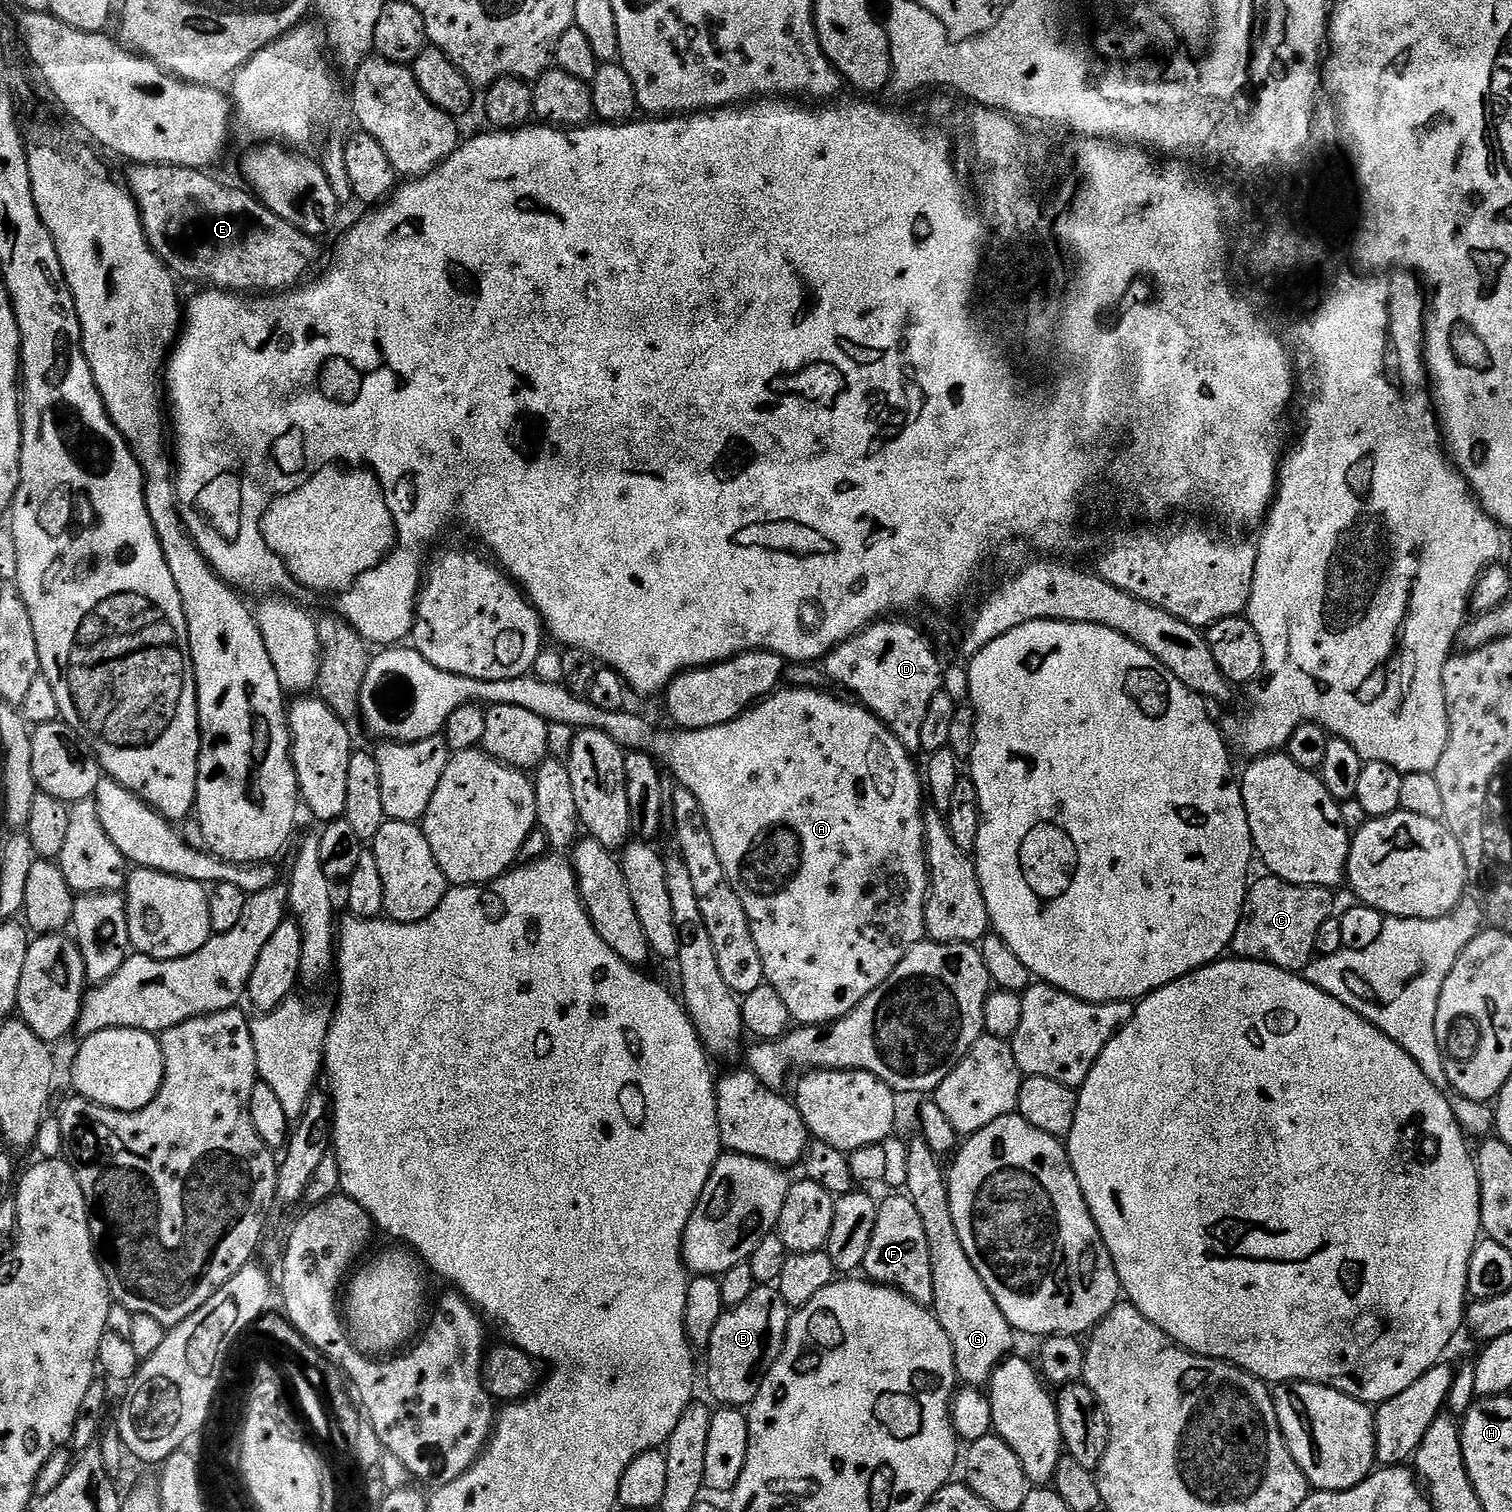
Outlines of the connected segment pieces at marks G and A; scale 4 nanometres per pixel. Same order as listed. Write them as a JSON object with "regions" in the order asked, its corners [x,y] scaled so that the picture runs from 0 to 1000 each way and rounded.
{"regions":[[[[610,753],[605,753],[600,755],[598,786],[601,794],[604,795],[604,800],[607,800],[610,806],[612,822],[615,824],[615,837],[618,843],[618,858],[615,865],[630,888],[634,915],[641,918],[650,919],[655,913],[659,903],[666,899],[670,894],[671,879],[665,869],[660,866],[657,856],[652,853],[649,843],[644,840],[644,835],[642,835],[642,829],[639,829],[636,819],[634,819],[634,811],[631,811],[631,803],[628,803],[627,778],[625,771],[622,771],[624,770],[622,765],[612,758]]],[[[257,427],[245,435],[241,451],[239,452],[237,474],[238,476],[241,476],[244,485],[249,487],[249,490],[273,492],[285,487],[292,486],[298,474],[309,466],[327,468],[341,467],[351,470],[362,479],[371,479],[379,483],[385,481],[397,483],[403,485],[403,488],[406,488],[406,491],[409,491],[413,496],[429,497],[437,506],[440,507],[449,521],[456,522],[456,525],[462,528],[462,533],[467,541],[467,549],[470,549],[472,562],[475,562],[475,570],[478,570],[479,579],[485,589],[485,591],[488,591],[488,597],[491,597],[491,602],[493,602],[493,607],[496,610],[496,615],[499,618],[499,623],[504,634],[506,649],[510,653],[515,655],[517,663],[520,663],[520,668],[522,668],[524,674],[527,678],[547,679],[564,669],[581,651],[586,649],[586,647],[589,647],[589,644],[594,639],[594,636],[597,636],[598,632],[612,621],[611,597],[614,596],[614,565],[611,563],[612,524],[610,521],[609,511],[607,508],[606,511],[605,507],[603,506],[603,503],[601,501],[603,500],[601,495],[597,494],[595,490],[590,486],[584,476],[577,474],[568,465],[560,466],[560,464],[555,463],[553,460],[548,460],[550,459],[538,454],[519,454],[511,458],[510,460],[502,464],[499,468],[493,471],[491,474],[489,474],[487,476],[483,476],[478,480],[458,484],[454,483],[444,483],[444,485],[436,484],[435,482],[431,481],[427,477],[423,476],[419,472],[415,471],[416,470],[396,468],[391,466],[388,462],[380,460],[377,456],[373,454],[372,452],[358,450],[354,446],[331,450],[314,450],[290,442],[276,431],[274,428]]]]}

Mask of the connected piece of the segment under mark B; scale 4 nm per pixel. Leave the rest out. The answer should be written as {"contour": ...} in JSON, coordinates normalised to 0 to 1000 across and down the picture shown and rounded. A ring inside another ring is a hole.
{"contour":[[[501,851],[493,861],[476,870],[475,877],[472,877],[472,882],[467,892],[468,921],[474,926],[474,929],[490,933],[497,929],[506,909],[509,903],[512,903],[515,896],[517,896],[522,872],[522,864],[513,851]]]}

